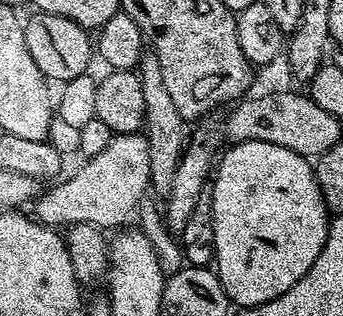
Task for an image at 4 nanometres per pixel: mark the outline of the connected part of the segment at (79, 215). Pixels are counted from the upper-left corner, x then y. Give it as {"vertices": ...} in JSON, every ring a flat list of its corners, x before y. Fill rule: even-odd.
{"vertices":[[140,132,117,134,110,140,110,144,106,144,106,148,102,148,102,152,98,152,98,156,87,159,83,164,85,166,73,178,68,178,65,182,57,181,52,184,57,184,57,186,52,186,49,190,47,187,35,200,34,217,36,221,53,228,64,228,74,222,85,222,101,228,123,227,127,223,124,221,135,212,136,205,143,200,144,193,149,193,150,190,150,148,147,137]]}

